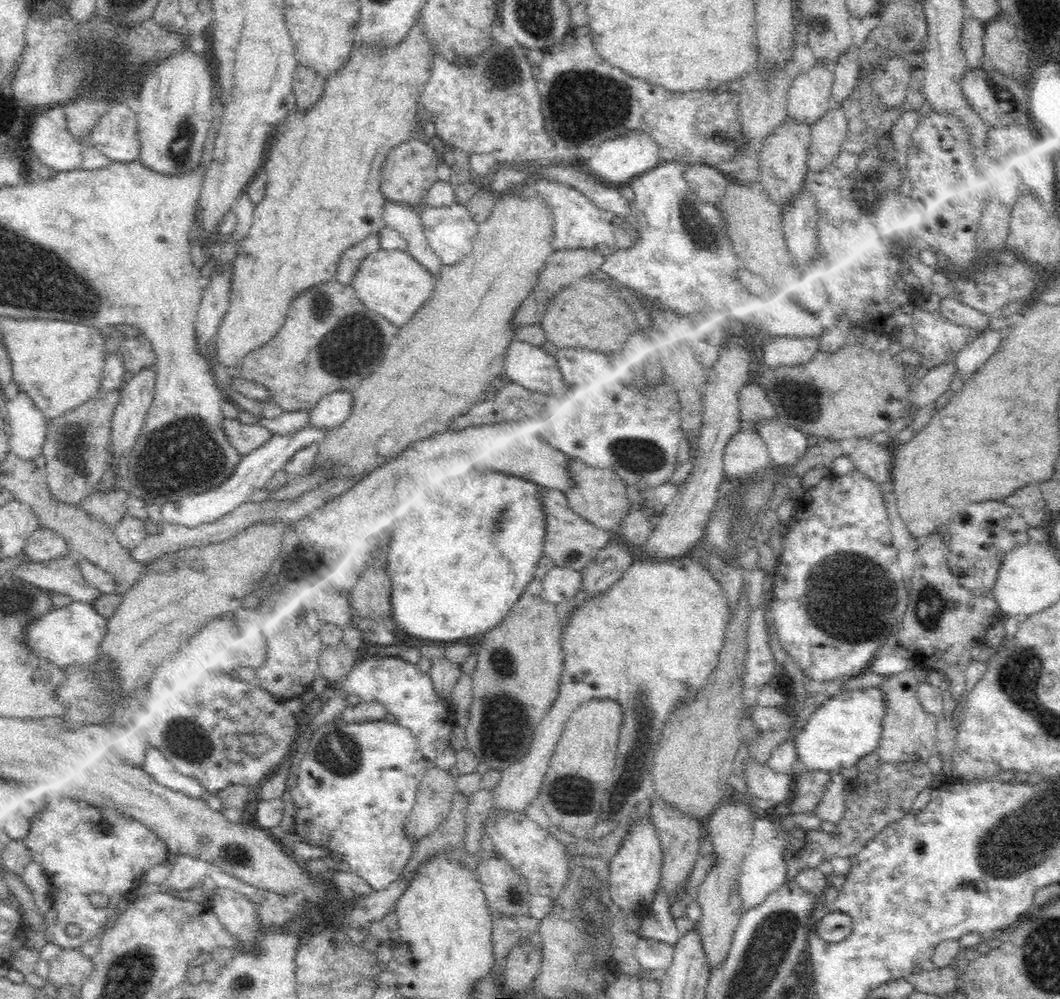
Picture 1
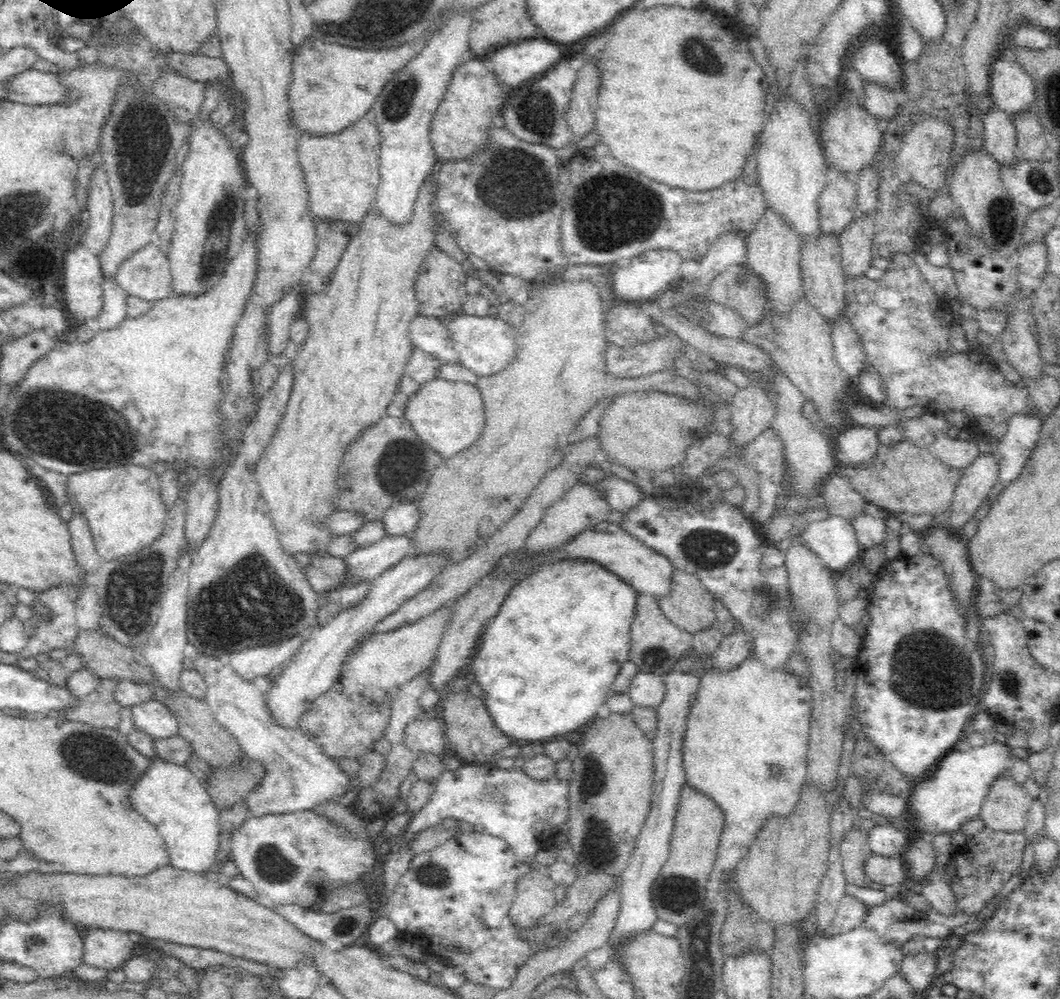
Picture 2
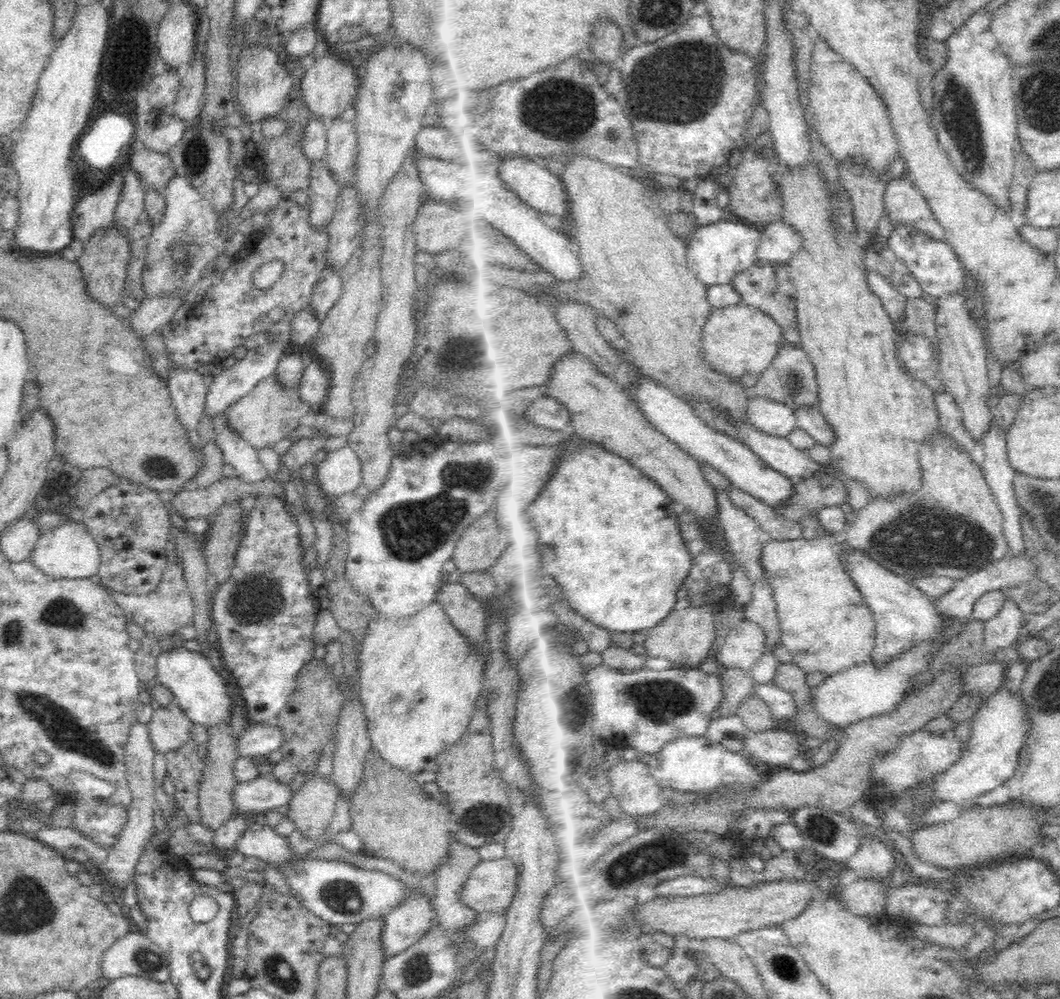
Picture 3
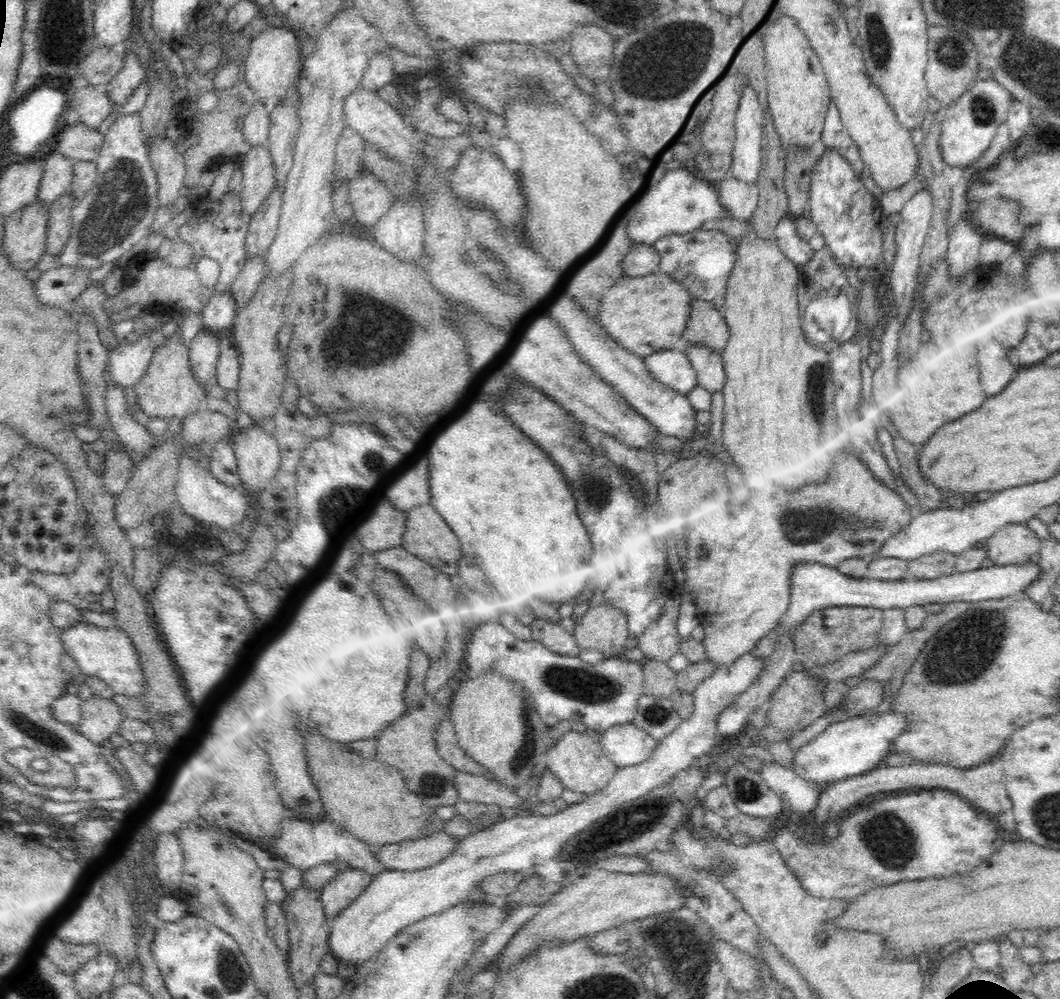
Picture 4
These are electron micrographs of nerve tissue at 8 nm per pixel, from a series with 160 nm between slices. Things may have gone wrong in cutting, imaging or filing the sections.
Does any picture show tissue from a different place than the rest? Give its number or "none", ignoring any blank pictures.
none

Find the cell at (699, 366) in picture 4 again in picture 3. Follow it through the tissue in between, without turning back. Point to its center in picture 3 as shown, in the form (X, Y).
(810, 421)

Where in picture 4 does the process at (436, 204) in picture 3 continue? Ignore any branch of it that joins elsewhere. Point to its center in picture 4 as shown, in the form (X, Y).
(371, 202)

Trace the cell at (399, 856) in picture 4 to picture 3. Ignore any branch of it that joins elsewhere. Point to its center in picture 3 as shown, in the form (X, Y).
(491, 889)

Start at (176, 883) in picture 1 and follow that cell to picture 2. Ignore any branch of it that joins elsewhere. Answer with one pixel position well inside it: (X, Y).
(298, 985)

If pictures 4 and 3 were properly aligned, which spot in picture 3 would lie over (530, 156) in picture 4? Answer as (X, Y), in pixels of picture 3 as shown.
(566, 179)

